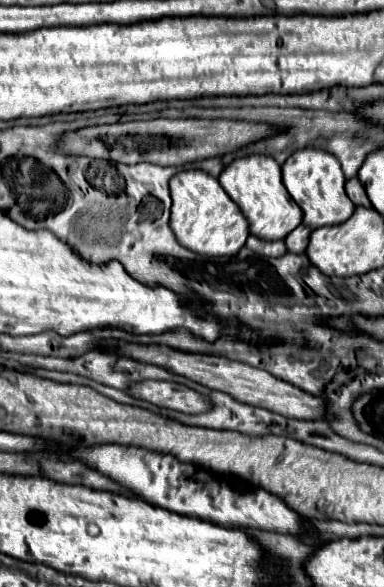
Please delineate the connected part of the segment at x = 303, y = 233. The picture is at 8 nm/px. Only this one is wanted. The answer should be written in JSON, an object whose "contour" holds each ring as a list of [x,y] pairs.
{"contour":[[[299,225],[295,227],[287,237],[285,237],[285,245],[287,245],[287,251],[291,253],[305,253],[307,249],[307,243],[309,243],[309,235],[311,235],[311,229],[307,225]]]}

